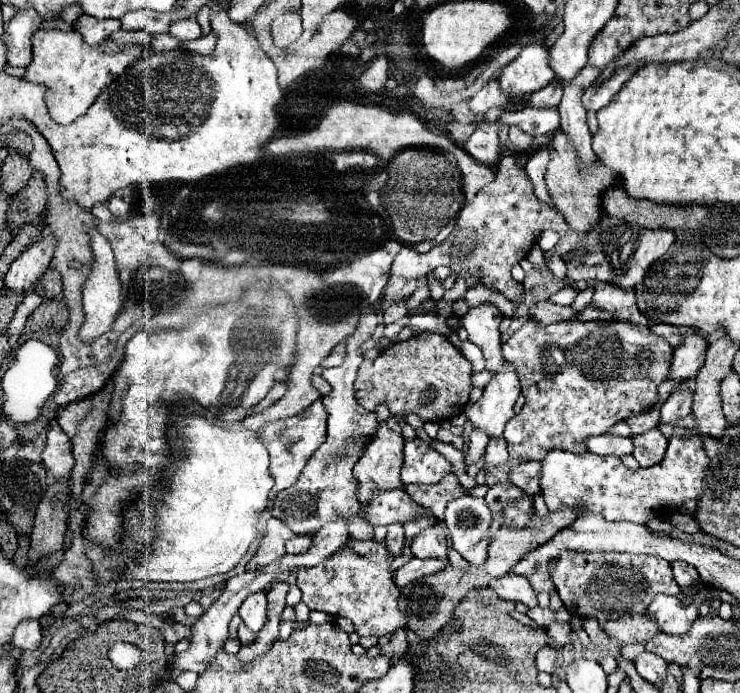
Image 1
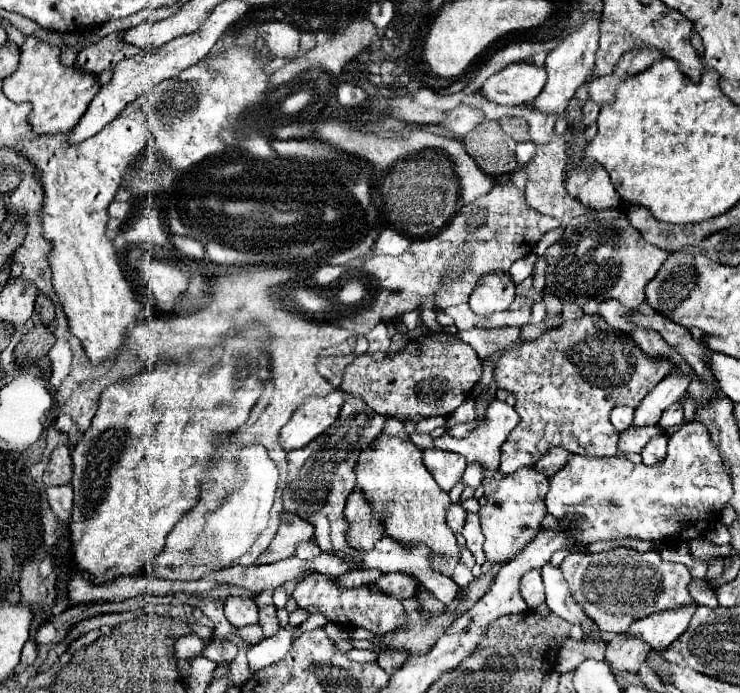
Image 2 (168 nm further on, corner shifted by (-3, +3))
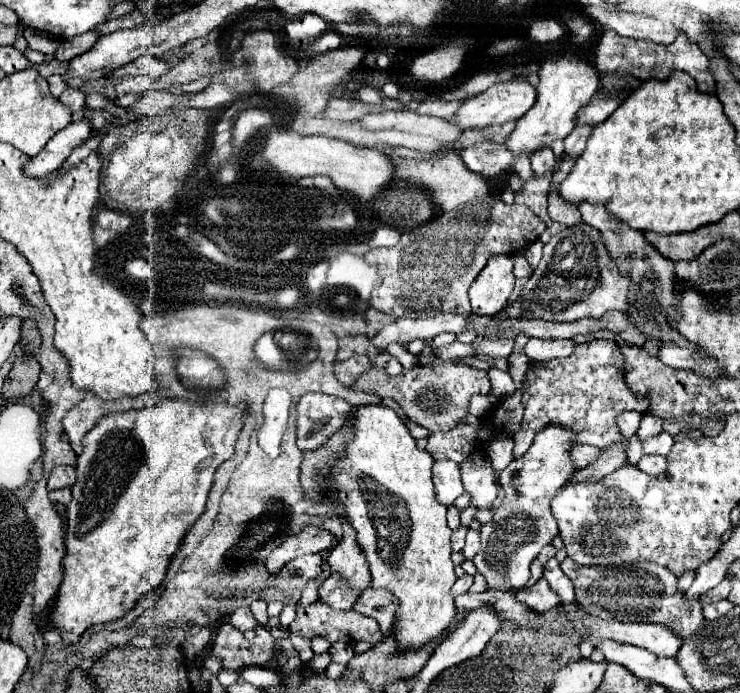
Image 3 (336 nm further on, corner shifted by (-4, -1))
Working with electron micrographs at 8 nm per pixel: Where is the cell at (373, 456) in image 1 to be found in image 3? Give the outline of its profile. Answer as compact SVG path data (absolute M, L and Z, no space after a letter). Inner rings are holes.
M343 520L343 538L333 548L327 562L329 562L331 570L339 572L349 582L349 586L353 586L357 590L365 590L369 586L369 582L371 582L369 564L367 564L365 552L361 550L361 546L357 542L355 528L351 528L351 524L347 520Z

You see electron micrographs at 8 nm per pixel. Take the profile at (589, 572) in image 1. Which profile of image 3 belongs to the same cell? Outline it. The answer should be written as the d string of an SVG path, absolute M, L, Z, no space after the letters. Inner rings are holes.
M571 558L561 562L561 570L575 586L577 604L599 620L617 622L653 622L673 628L683 640L703 626L701 598L687 598L677 590L677 576L651 562L633 562L629 566L579 566Z

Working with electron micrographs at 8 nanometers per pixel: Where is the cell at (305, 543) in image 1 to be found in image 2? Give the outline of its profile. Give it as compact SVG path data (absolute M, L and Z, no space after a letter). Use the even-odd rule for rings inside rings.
M312 540L302 542L302 544L298 544L298 548L296 548L296 556L302 558L302 560L314 560L314 558L318 558L320 554L322 554L322 550L320 550L318 544L312 542Z

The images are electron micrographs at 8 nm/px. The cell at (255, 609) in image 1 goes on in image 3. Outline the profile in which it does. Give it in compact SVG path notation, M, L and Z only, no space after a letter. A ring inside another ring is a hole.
M237 608L231 616L229 616L229 622L239 628L241 632L247 632L247 630L253 630L257 626L257 620L253 618L251 610L249 608Z

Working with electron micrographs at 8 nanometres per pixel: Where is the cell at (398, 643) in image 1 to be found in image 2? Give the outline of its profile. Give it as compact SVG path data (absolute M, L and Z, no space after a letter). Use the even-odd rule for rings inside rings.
M378 650L378 664L388 674L398 670L406 662L406 658L408 658L408 654L398 652L398 650Z

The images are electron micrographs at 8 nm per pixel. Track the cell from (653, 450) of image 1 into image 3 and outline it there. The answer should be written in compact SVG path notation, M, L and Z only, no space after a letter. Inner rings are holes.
M643 456L637 468L643 470L645 474L659 476L659 474L663 474L665 468L667 468L667 458L665 458L665 456Z

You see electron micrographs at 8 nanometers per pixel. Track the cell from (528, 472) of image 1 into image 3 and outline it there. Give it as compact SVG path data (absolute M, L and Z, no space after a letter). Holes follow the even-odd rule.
M583 444L583 446L575 446L573 450L571 450L571 460L573 460L573 466L575 466L575 470L581 470L581 468L585 468L587 464L591 464L591 460L595 460L595 456L599 456L599 448L593 448L593 446L587 446L587 444Z

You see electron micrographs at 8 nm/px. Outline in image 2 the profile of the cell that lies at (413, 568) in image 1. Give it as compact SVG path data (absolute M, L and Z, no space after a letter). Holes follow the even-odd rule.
M382 574L376 582L372 582L370 586L374 586L374 590L390 594L394 598L412 598L416 594L416 580L412 576L406 574Z

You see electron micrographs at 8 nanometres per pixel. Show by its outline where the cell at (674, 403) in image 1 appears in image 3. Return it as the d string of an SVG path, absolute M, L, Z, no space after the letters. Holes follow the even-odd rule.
M643 414L641 428L639 428L637 436L639 436L641 440L645 440L645 438L655 436L655 434L659 434L659 432L663 432L663 418L653 416L653 414Z

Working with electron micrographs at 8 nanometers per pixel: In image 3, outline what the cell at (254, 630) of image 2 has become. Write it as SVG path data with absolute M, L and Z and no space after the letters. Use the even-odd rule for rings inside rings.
M227 622L219 628L211 654L223 660L223 668L237 670L243 666L267 664L273 654L273 646L275 642L267 628L257 626L253 630L253 636L245 636Z

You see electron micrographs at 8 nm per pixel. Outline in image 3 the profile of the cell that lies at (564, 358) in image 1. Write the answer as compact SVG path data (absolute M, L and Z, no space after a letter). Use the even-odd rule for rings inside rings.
M591 340L575 344L573 354L551 362L531 362L523 380L523 422L517 434L513 434L513 458L521 458L533 444L535 436L549 424L557 424L573 430L575 444L591 444L607 448L615 440L623 438L615 426L615 416L625 410L645 414L649 400L637 396L623 376L623 354L615 340Z

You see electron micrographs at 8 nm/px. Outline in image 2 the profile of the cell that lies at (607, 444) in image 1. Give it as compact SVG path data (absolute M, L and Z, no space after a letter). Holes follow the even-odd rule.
M646 426L646 428L630 428L620 434L618 450L620 452L642 452L642 448L654 438L662 436L664 430L660 426Z

